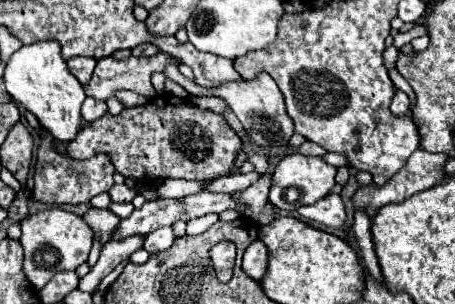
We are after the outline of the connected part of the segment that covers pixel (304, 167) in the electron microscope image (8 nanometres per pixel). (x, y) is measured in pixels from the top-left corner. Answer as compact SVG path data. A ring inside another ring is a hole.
M301 153L285 155L275 167L269 201L283 211L295 211L301 205L313 205L331 191L335 185L335 173L337 169L333 165L327 165L321 157L307 157Z

